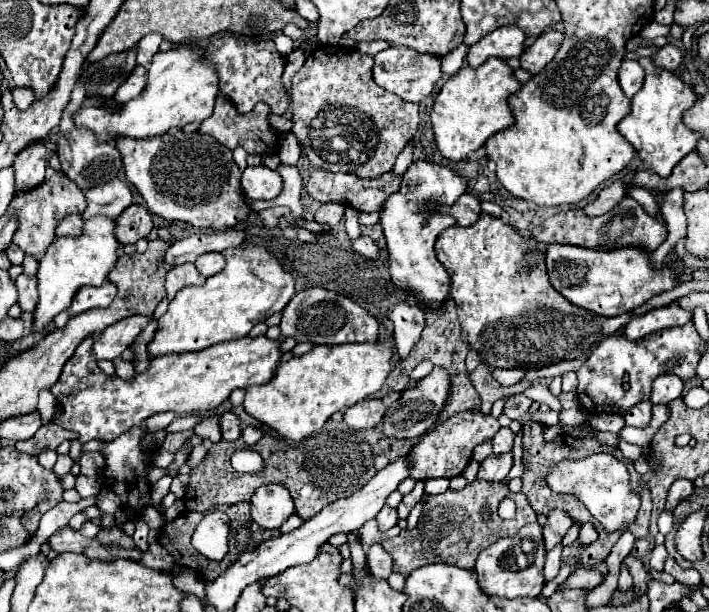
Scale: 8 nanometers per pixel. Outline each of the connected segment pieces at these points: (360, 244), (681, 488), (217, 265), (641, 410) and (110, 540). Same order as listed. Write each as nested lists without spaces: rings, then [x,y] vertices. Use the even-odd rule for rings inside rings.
[[[359,236],[359,238],[351,240],[351,246],[353,246],[355,252],[359,252],[359,254],[363,254],[367,258],[377,258],[377,254],[379,254],[377,244],[369,236]]]
[[[677,480],[673,486],[671,486],[671,490],[669,490],[669,494],[667,494],[667,506],[665,506],[665,510],[675,510],[675,506],[681,502],[681,500],[685,500],[685,498],[689,498],[691,494],[693,494],[693,482],[691,480]]]
[[[209,252],[209,254],[199,256],[199,258],[195,260],[195,266],[197,266],[197,270],[199,270],[205,278],[209,278],[209,276],[213,276],[213,274],[217,274],[217,272],[221,272],[221,270],[225,268],[225,258],[223,258],[223,254],[219,254],[219,252]]]
[[[649,400],[633,406],[631,412],[625,414],[625,422],[627,422],[629,426],[639,426],[639,428],[643,428],[643,426],[649,424],[649,420],[651,420],[651,402],[649,402]]]
[[[115,526],[115,528],[105,529],[101,528],[99,534],[97,534],[97,538],[101,540],[101,542],[107,542],[107,544],[119,544],[119,546],[123,548],[137,548],[135,546],[135,542],[133,542],[133,538],[127,536],[119,530],[119,526]]]

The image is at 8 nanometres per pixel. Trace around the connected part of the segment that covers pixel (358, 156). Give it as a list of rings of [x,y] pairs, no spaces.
[[[317,46],[291,78],[291,110],[293,110],[293,128],[295,138],[309,148],[311,162],[321,170],[331,172],[351,172],[361,178],[377,178],[393,168],[397,154],[405,148],[407,140],[415,136],[419,126],[419,108],[417,104],[405,102],[403,98],[383,90],[371,78],[373,56],[361,54],[355,48],[347,46]]]

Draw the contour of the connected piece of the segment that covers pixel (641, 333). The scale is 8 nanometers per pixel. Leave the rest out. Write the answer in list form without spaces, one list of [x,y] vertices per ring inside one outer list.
[[[677,302],[669,304],[669,306],[663,306],[663,308],[655,308],[655,310],[649,310],[647,314],[639,316],[639,318],[633,318],[623,336],[629,338],[629,340],[641,340],[653,332],[659,332],[659,330],[667,330],[667,328],[675,328],[675,326],[683,326],[691,320],[691,312],[683,310]]]

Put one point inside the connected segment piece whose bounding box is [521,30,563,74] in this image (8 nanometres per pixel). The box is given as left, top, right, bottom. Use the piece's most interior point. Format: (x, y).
(535, 58)

